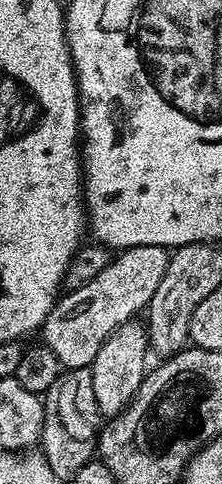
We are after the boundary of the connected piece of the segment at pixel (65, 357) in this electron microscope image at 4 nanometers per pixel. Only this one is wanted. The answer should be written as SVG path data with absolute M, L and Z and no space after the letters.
M163 246L120 249L91 282L66 291L58 299L41 325L39 336L45 339L50 354L62 364L62 369L89 368L95 354L99 354L99 346L107 342L111 333L148 309L155 290L159 290L159 282L163 282L170 255L170 249Z

